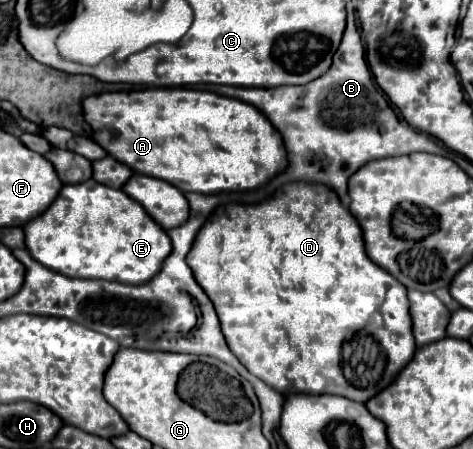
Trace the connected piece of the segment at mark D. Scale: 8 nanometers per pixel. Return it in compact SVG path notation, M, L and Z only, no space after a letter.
M288 183L282 189L278 189L272 197L254 203L226 203L214 209L214 213L204 221L204 225L198 231L196 241L192 243L192 251L186 255L186 263L194 273L196 283L204 289L204 293L214 303L214 309L222 323L222 333L228 341L228 347L232 353L240 359L240 363L258 379L262 379L266 385L274 387L282 395L288 393L330 393L330 395L342 395L352 401L366 403L374 395L378 395L386 385L394 381L394 375L398 375L404 365L412 359L416 345L412 335L412 321L408 313L408 297L406 287L396 281L388 271L378 267L370 261L364 249L362 229L354 215L340 203L334 189L318 183Z

